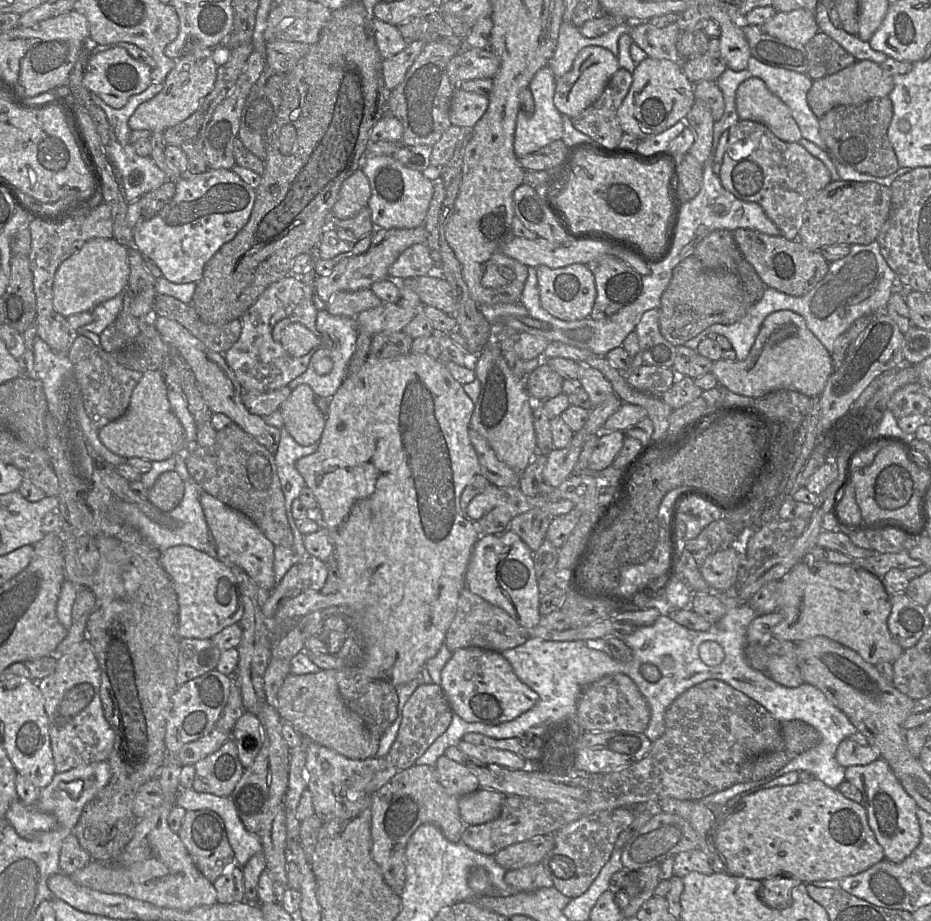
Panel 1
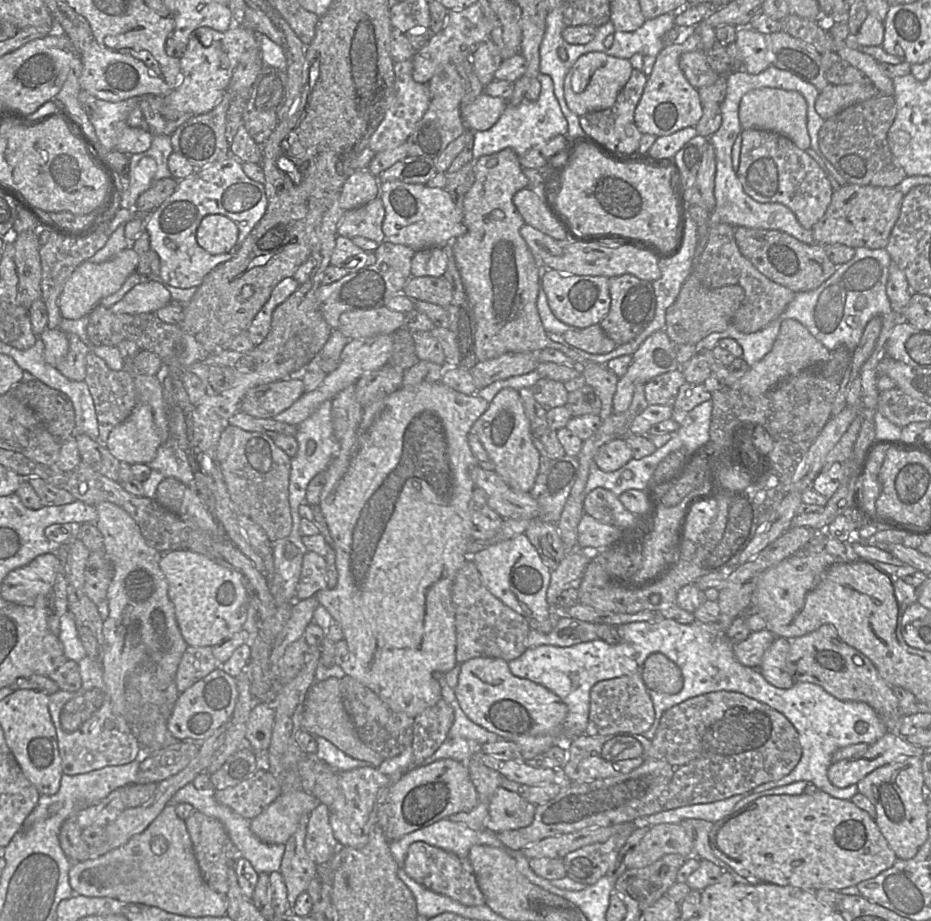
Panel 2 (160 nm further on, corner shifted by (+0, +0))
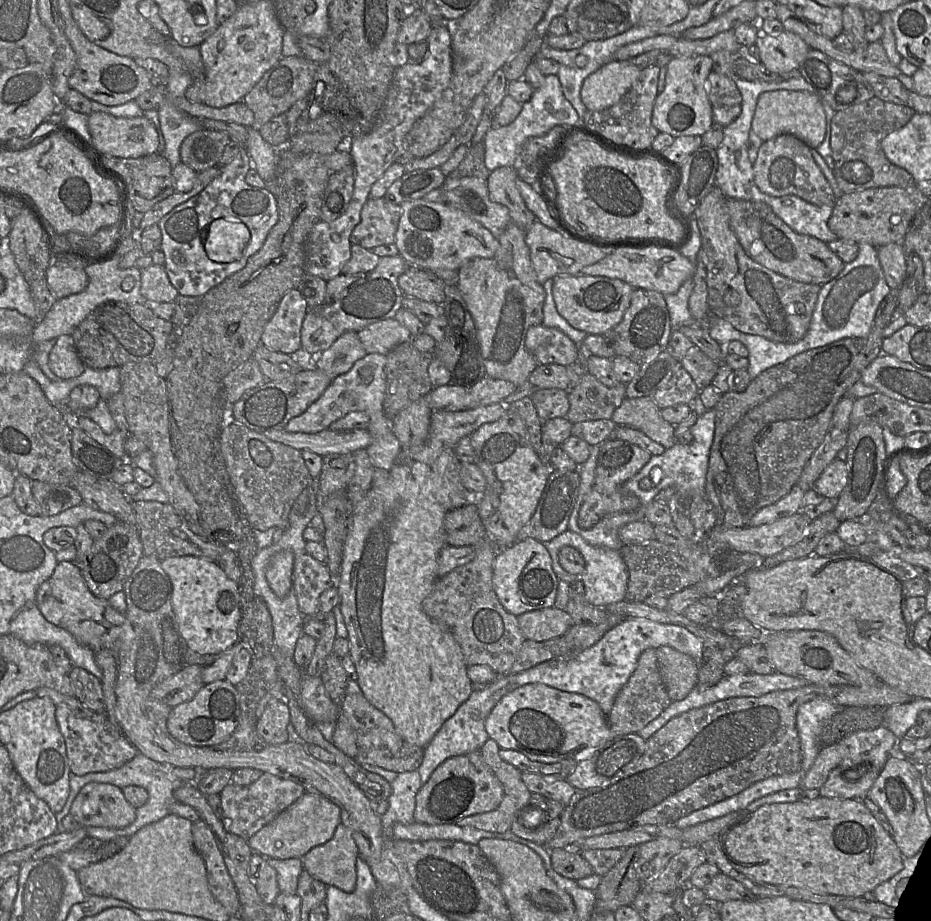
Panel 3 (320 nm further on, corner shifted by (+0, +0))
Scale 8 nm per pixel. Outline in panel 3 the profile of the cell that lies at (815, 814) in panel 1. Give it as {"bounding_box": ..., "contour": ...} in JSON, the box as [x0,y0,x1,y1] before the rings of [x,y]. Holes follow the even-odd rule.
{"bounding_box":[718,796,903,896],"contour":[[[818,796],[814,799],[799,799],[791,803],[773,803],[763,805],[752,812],[743,812],[739,818],[718,835],[718,842],[732,866],[740,873],[757,881],[772,885],[782,885],[806,889],[818,894],[837,896],[864,896],[871,892],[882,882],[887,881],[903,864],[903,854],[898,849],[888,828],[883,827],[874,815],[863,804],[862,800],[827,798]]]}

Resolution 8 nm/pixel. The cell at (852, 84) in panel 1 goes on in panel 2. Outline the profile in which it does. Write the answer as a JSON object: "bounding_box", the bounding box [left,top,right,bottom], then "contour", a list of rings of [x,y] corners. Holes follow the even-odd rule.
{"bounding_box":[815,83,879,120],"contour":[[[829,83],[820,91],[815,102],[815,110],[824,120],[827,120],[845,108],[879,94],[874,85],[860,83],[834,85]]]}

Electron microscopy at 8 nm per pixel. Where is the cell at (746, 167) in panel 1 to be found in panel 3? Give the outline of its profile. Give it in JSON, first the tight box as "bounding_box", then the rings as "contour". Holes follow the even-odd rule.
{"bounding_box":[753,134,836,206],"contour":[[[781,134],[764,141],[753,162],[754,182],[765,194],[774,197],[795,195],[821,206],[834,204],[836,196],[815,162],[811,147],[792,134]]]}

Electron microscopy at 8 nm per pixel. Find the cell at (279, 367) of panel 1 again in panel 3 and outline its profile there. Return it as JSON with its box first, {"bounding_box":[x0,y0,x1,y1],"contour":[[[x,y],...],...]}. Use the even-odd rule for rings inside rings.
{"bounding_box":[261,289,309,356],"contour":[[[298,289],[286,292],[263,330],[261,344],[273,351],[300,356],[301,326],[309,309]]]}

